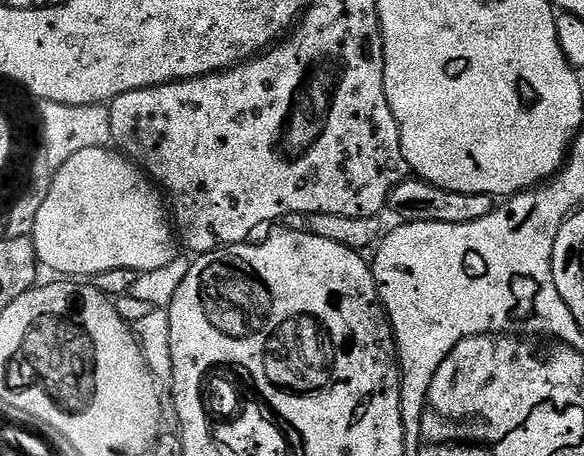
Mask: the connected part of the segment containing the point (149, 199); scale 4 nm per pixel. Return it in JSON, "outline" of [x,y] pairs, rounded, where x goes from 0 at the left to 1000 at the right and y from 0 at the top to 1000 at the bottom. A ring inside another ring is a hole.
{"outline":[[[187,322],[142,327],[142,336],[128,336],[122,353],[96,368],[79,439],[58,476],[53,522],[63,548],[65,579],[72,588],[86,586],[87,592],[99,594],[104,601],[99,605],[104,607],[163,607],[190,590],[240,599],[279,590],[286,572],[300,566],[300,507],[293,496],[284,439],[240,366],[223,355],[212,338]]]}

